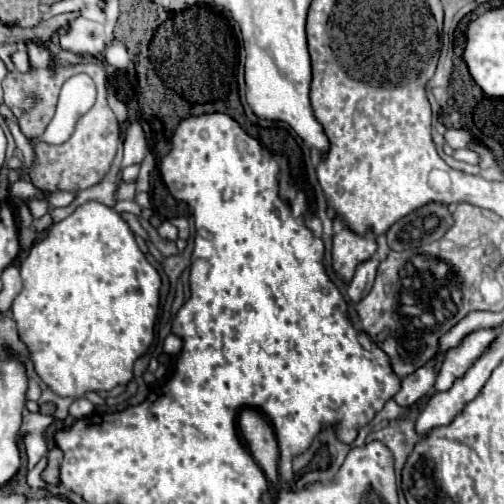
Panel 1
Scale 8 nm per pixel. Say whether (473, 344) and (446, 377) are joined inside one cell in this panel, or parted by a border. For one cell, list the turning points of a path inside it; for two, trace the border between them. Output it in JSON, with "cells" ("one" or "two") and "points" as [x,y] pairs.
{"cells":"one","points":[[444,373]]}

